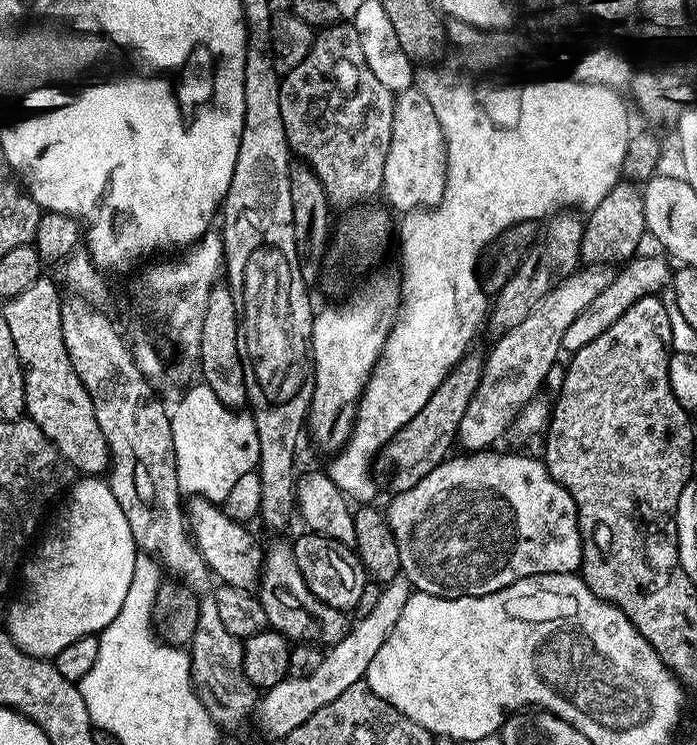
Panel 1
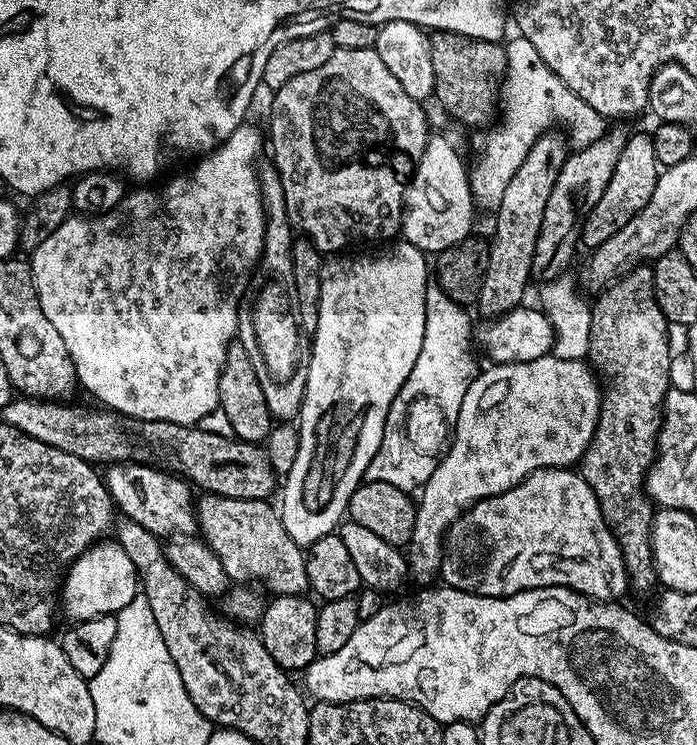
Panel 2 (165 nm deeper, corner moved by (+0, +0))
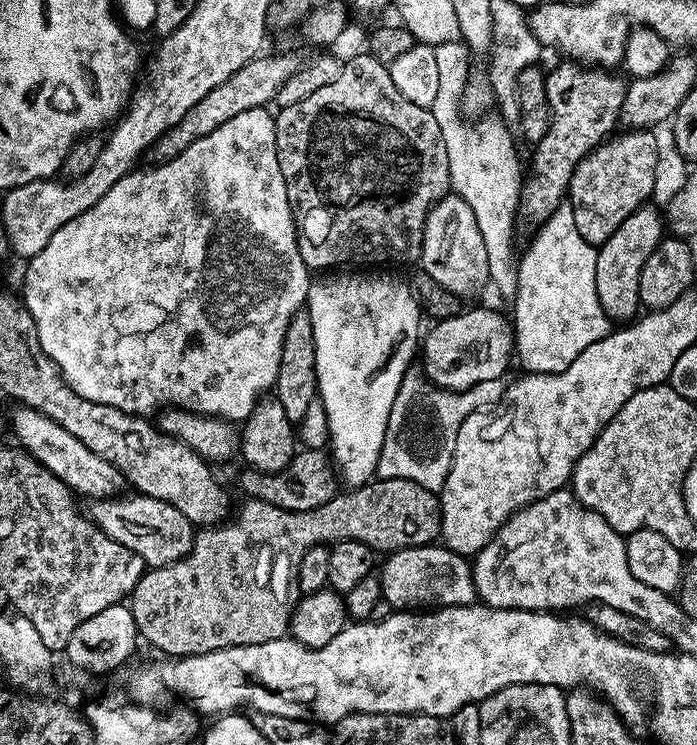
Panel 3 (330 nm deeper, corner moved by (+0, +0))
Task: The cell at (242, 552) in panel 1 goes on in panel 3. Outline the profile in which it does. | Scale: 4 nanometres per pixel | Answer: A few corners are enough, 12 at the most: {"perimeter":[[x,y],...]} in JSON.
{"perimeter":[[23,406],[12,416],[19,447],[65,489],[112,498],[113,464],[70,430]]}

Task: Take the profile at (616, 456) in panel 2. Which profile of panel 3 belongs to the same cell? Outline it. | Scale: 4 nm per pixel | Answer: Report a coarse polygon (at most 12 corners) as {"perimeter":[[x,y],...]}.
{"perimeter":[[651,206],[634,210],[596,254],[609,321],[641,311],[638,282],[665,235]]}

